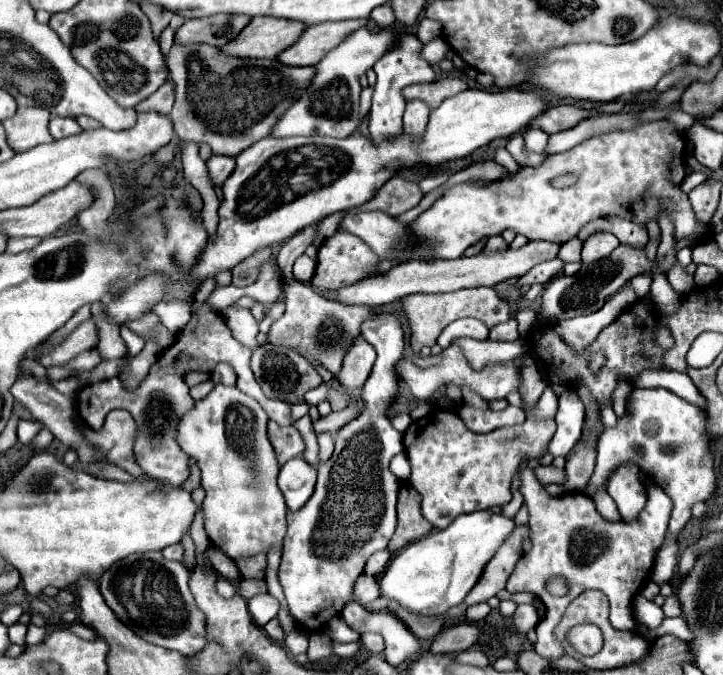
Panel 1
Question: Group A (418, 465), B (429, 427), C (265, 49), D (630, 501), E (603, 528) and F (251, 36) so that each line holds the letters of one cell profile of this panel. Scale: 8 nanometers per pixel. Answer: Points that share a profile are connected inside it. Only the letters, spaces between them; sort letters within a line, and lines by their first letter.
A B
C F
D
E

